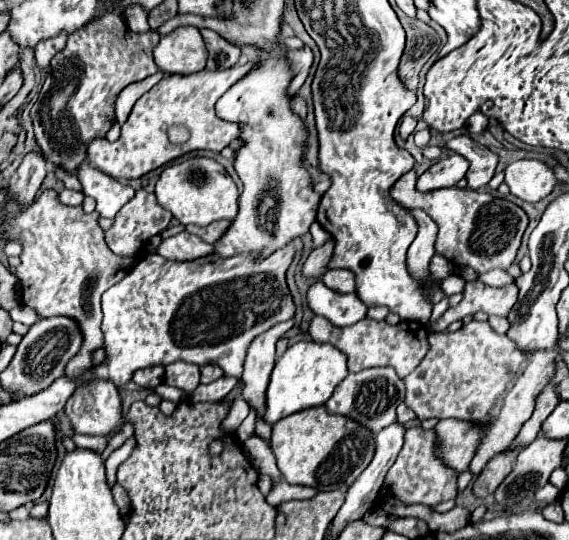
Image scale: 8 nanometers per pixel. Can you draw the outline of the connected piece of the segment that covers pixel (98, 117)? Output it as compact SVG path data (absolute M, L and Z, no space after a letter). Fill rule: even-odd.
M120 16L98 18L86 28L68 36L66 48L52 58L44 86L40 90L40 98L30 112L38 146L50 164L58 164L68 172L76 172L76 166L86 160L86 144L92 138L104 136L108 132L108 122L114 116L114 100L120 94L120 90L124 90L132 82L144 80L146 76L158 72L158 66L152 58L152 50L158 44L158 40L160 36L154 30L146 34L130 32L130 28L120 20Z

